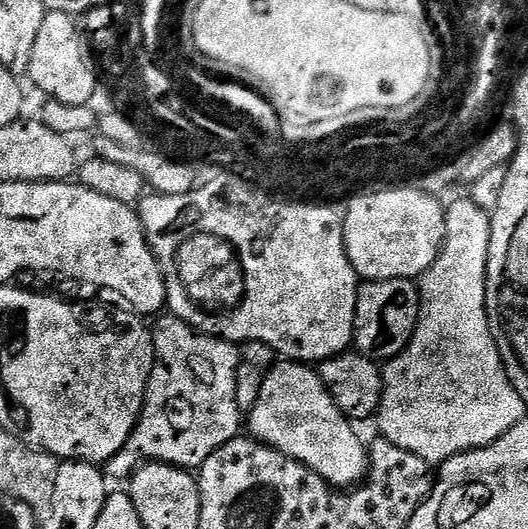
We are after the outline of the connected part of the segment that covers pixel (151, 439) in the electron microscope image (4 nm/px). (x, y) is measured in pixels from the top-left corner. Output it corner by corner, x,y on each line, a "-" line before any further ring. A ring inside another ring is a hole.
173,314
155,319
152,335
154,369
146,387
142,414
128,443
104,465
105,475
111,481
129,481
137,468
147,462
201,469
216,449
239,435
240,409
236,402
239,349
229,340
199,332

